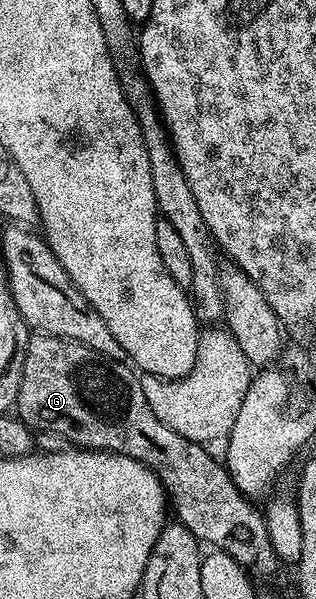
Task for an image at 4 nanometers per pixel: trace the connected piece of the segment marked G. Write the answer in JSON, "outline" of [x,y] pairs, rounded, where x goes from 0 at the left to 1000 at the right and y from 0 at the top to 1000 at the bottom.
{"outline":[[[111,558],[89,566],[79,584],[79,611],[66,624],[54,694],[89,715],[123,721],[193,725],[215,743],[263,751],[364,755],[440,768],[481,781],[535,830],[538,846],[560,860],[563,873],[582,875],[646,910],[696,922],[718,922],[785,955],[820,962],[858,962],[889,942],[845,890],[835,856],[804,848],[797,836],[737,805],[703,773],[693,775],[652,755],[639,740],[604,736],[538,716],[484,691],[459,664],[443,629],[386,601],[351,601],[241,568],[190,561]]]}

